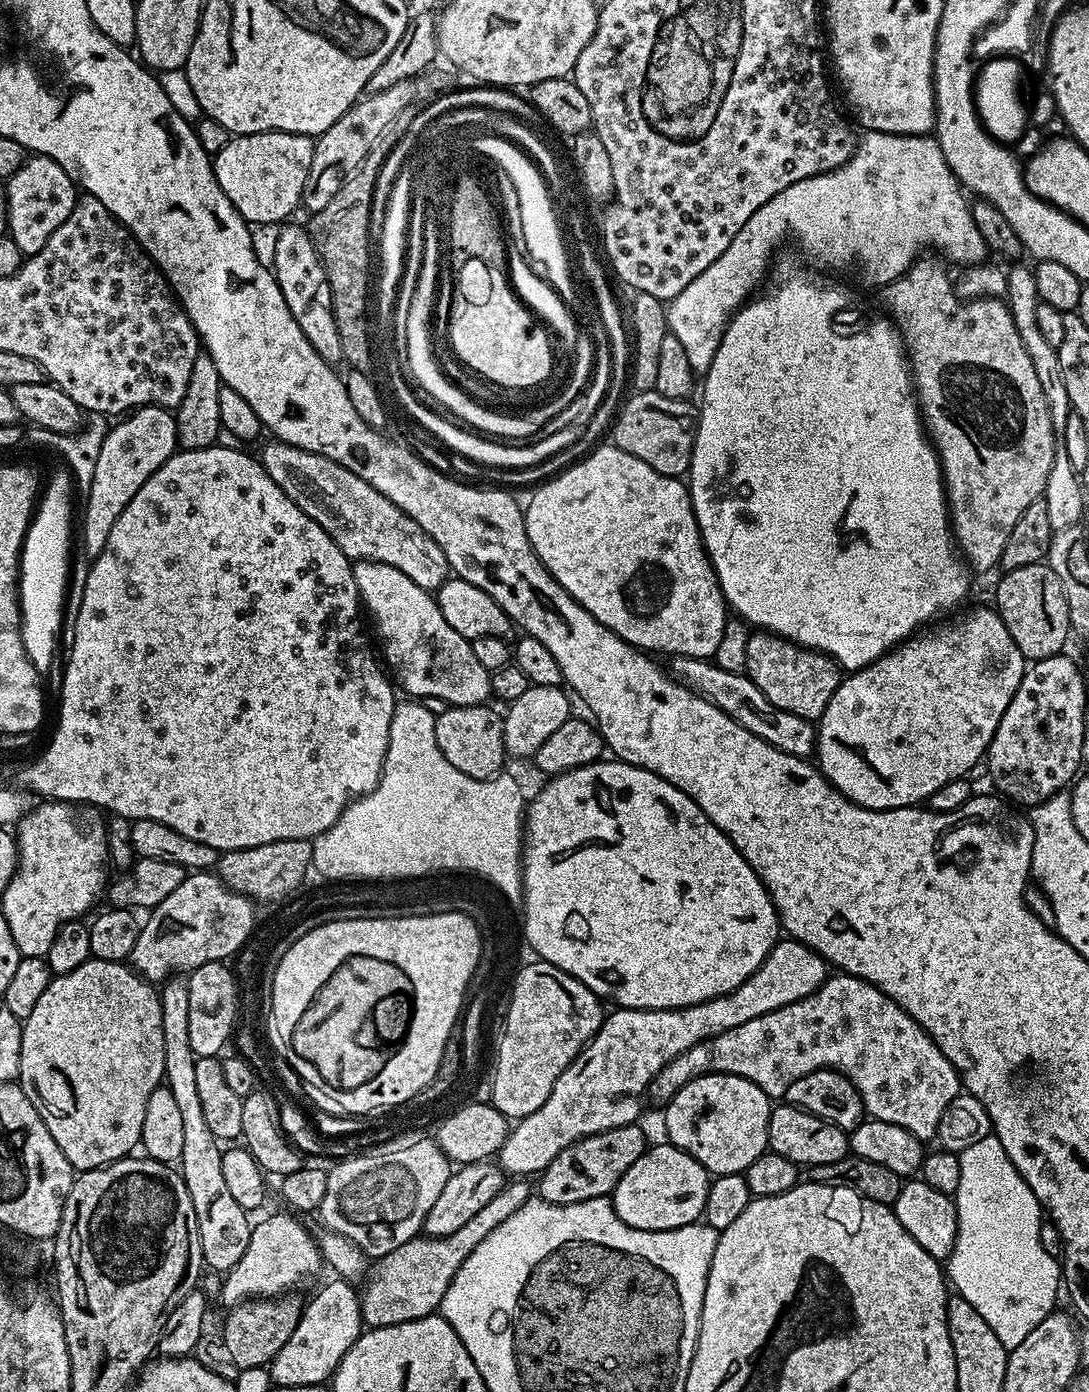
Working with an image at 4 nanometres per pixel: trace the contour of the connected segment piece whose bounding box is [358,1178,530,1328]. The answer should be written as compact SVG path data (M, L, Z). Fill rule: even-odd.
M524 1178L505 1183L503 1190L494 1194L494 1198L490 1198L490 1202L486 1202L486 1206L466 1222L466 1226L458 1226L454 1234L417 1238L379 1257L369 1267L358 1292L361 1321L368 1328L381 1328L433 1315L439 1309L450 1282L454 1282L454 1274L458 1274L462 1262L474 1254L478 1242L482 1242L482 1238L490 1235L502 1222L506 1222L506 1218L510 1218L510 1214L514 1214L514 1210L529 1200L528 1184Z

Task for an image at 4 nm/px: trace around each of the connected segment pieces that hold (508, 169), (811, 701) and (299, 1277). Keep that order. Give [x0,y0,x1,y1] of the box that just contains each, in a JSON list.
[[479,139,566,286],[744,630,842,722],[219,1212,322,1306]]

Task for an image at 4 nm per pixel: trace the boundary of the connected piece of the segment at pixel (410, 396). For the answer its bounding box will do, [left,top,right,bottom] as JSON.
[400,386,583,470]

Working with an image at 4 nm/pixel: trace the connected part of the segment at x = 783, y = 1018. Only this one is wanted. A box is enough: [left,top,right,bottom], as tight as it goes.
[646,974,962,1142]

